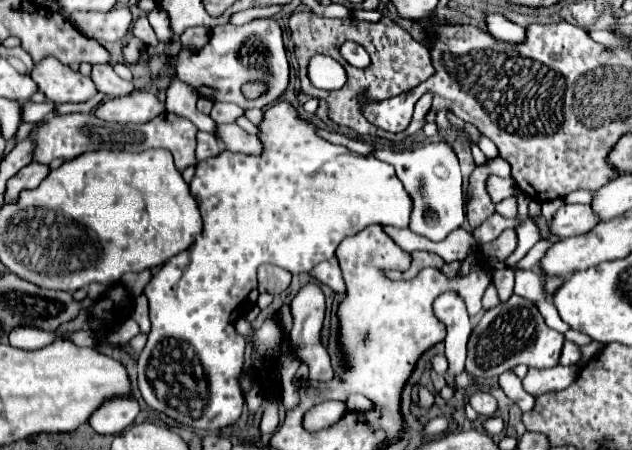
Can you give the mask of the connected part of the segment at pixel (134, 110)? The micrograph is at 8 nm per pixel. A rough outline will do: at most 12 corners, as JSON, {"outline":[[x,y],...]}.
{"outline":[[134,91],[104,101],[94,115],[114,123],[146,123],[164,105]]}

